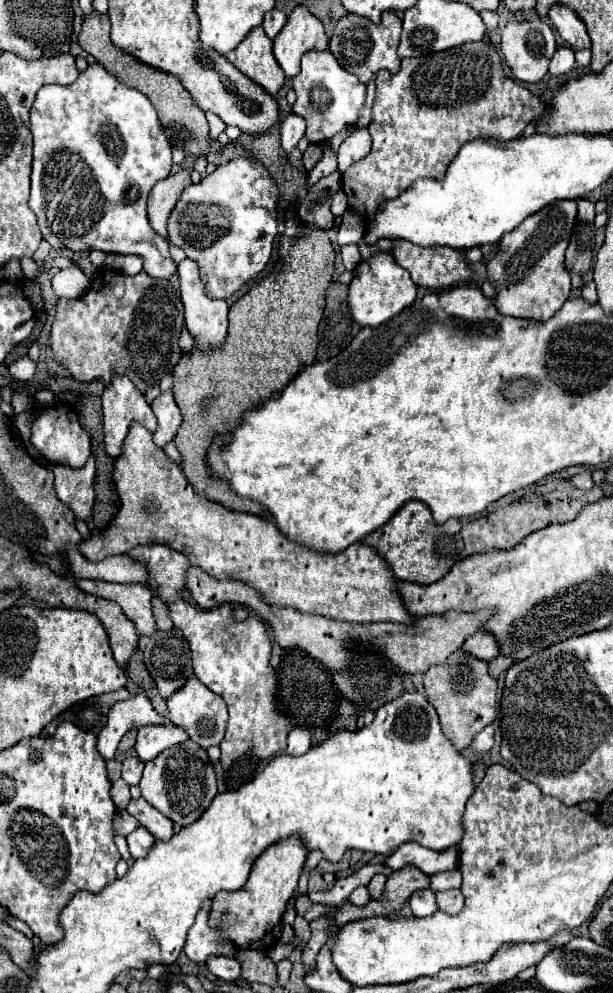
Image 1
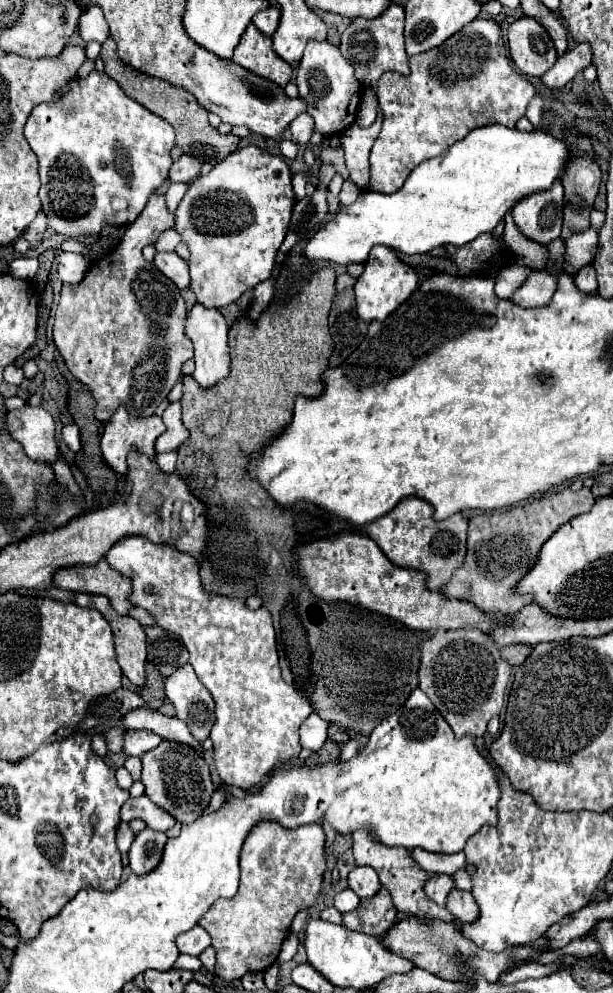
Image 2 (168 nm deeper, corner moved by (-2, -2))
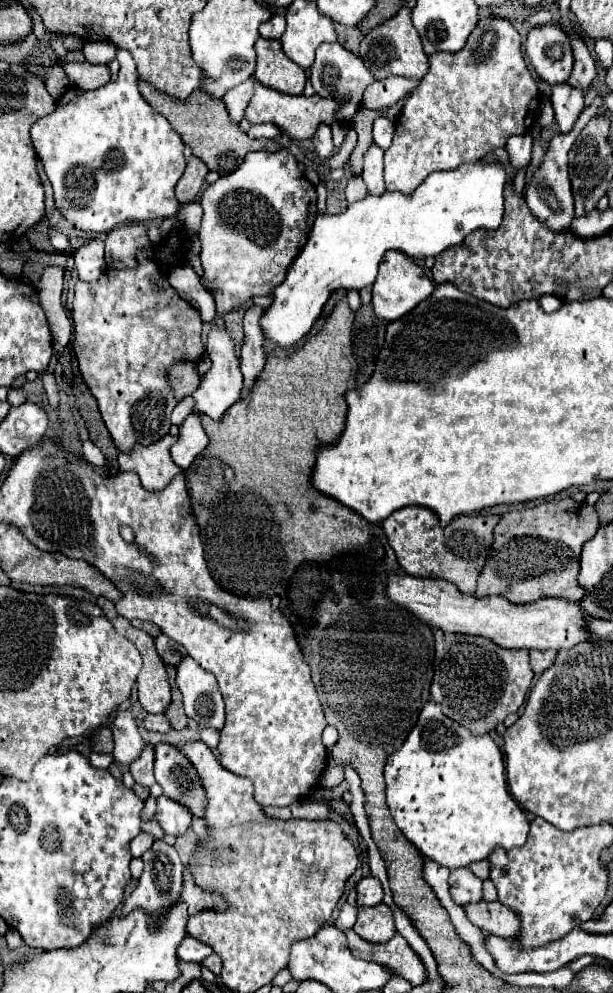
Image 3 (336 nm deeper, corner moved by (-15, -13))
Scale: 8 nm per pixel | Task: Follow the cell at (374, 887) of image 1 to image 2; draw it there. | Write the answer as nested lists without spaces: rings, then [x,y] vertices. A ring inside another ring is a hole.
[[[354,868],[348,876],[348,886],[360,896],[360,898],[370,898],[380,890],[380,880],[374,868]]]

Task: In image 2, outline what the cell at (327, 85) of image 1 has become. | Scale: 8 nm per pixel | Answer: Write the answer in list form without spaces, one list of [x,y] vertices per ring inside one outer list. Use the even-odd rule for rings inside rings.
[[[310,40],[298,64],[296,84],[300,88],[300,96],[308,100],[308,114],[316,120],[316,128],[314,128],[316,132],[324,136],[334,136],[354,122],[354,116],[360,104],[362,84],[356,80],[354,68],[340,54],[338,46],[326,40],[324,42]]]

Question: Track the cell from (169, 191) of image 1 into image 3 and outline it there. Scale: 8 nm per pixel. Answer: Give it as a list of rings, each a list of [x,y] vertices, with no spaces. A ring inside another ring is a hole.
[[[143,251],[139,255],[137,267],[119,271],[107,269],[93,283],[79,281],[75,285],[71,319],[75,325],[73,351],[79,361],[79,371],[83,371],[83,381],[89,385],[93,397],[99,403],[99,411],[117,449],[131,451],[137,441],[147,445],[167,435],[171,427],[171,411],[179,403],[171,391],[167,369],[171,369],[177,361],[195,363],[203,357],[205,347],[201,341],[199,311],[175,293],[167,281],[167,275]]]

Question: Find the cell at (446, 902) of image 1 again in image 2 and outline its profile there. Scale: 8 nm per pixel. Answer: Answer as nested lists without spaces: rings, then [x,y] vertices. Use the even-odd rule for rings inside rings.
[[[452,890],[446,900],[446,908],[462,922],[474,922],[478,918],[478,904],[470,892],[464,890]]]

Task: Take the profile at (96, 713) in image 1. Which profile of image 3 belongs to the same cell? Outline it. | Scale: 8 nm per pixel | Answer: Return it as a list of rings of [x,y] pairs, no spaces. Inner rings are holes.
[[[147,713],[145,715],[145,729],[157,731],[157,733],[167,733],[171,729],[171,725],[163,713]]]

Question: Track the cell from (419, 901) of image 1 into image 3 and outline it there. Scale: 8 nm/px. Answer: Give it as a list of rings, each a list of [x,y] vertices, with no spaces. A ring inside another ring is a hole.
[[[453,869],[449,877],[449,893],[451,899],[457,905],[467,905],[467,903],[477,903],[481,901],[481,879],[475,877],[469,869]]]

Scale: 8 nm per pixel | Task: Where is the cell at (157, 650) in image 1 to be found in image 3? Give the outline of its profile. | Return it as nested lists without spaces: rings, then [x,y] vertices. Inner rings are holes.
[[[163,633],[155,639],[155,645],[157,645],[157,653],[159,653],[159,657],[163,659],[163,663],[165,663],[165,665],[179,667],[181,659],[185,659],[185,657],[187,657],[185,647],[183,647],[183,645],[179,645],[177,641],[169,639],[169,637],[167,637],[167,635],[163,635]]]

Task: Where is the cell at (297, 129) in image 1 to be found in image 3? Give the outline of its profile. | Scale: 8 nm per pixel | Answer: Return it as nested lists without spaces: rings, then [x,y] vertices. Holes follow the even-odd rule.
[[[321,123],[313,135],[313,145],[319,157],[329,157],[333,153],[333,141],[331,141],[331,127]]]

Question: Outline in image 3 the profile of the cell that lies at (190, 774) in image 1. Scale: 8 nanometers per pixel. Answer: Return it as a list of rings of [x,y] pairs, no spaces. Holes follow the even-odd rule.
[[[155,745],[155,779],[165,797],[185,805],[191,815],[203,817],[207,807],[203,783],[191,761],[173,745]]]

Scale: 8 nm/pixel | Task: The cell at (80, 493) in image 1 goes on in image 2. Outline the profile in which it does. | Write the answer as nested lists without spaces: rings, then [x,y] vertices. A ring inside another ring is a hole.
[[[22,406],[8,410],[4,418],[8,434],[22,444],[24,452],[38,462],[54,464],[58,456],[58,442],[54,438],[54,420],[40,406]]]

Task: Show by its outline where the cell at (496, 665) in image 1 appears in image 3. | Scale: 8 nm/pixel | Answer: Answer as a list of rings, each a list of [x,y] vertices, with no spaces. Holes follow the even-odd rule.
[[[531,649],[529,651],[529,659],[531,659],[533,673],[539,677],[547,667],[553,665],[555,655],[557,655],[557,651],[537,651],[537,649]]]

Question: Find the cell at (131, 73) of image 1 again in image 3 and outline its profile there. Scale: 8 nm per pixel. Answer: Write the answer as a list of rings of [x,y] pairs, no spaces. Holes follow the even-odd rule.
[[[139,79],[139,91],[145,97],[145,101],[171,123],[171,127],[181,135],[183,143],[193,151],[193,155],[199,157],[211,171],[217,171],[219,175],[229,175],[231,171],[235,171],[249,151],[279,149],[273,139],[249,139],[243,131],[239,131],[239,125],[229,121],[223,101],[209,97],[205,91],[195,91],[187,101],[181,101],[165,93],[159,93],[153,85],[147,85],[147,81],[143,79]]]

